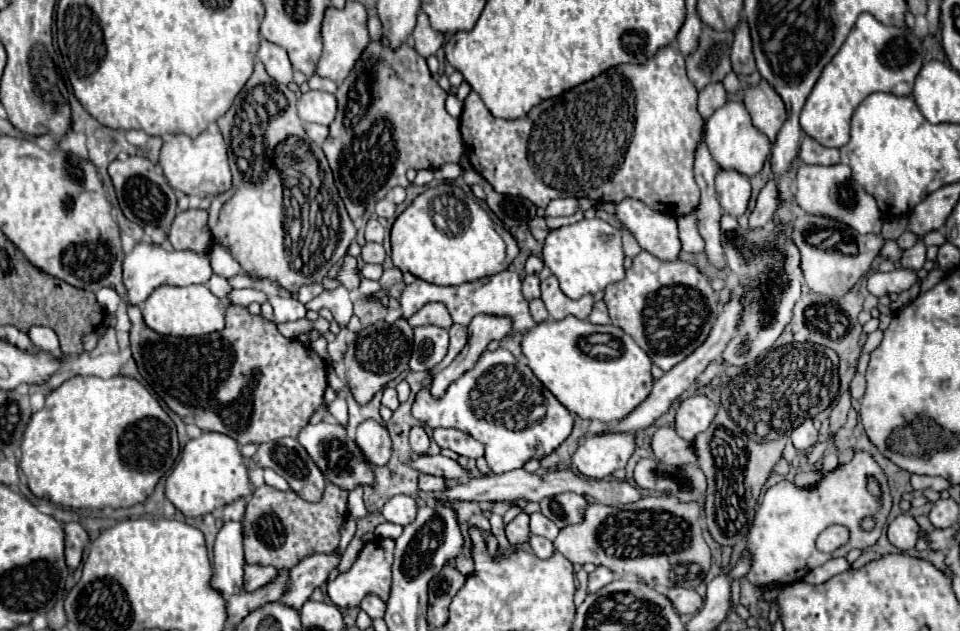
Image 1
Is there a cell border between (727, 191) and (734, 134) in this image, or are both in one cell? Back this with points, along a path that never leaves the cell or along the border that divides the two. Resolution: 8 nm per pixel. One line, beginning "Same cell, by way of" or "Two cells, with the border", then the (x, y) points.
Two cells, with the border (719, 169), (734, 169), (738, 172), (741, 172), (744, 176), (749, 177)

